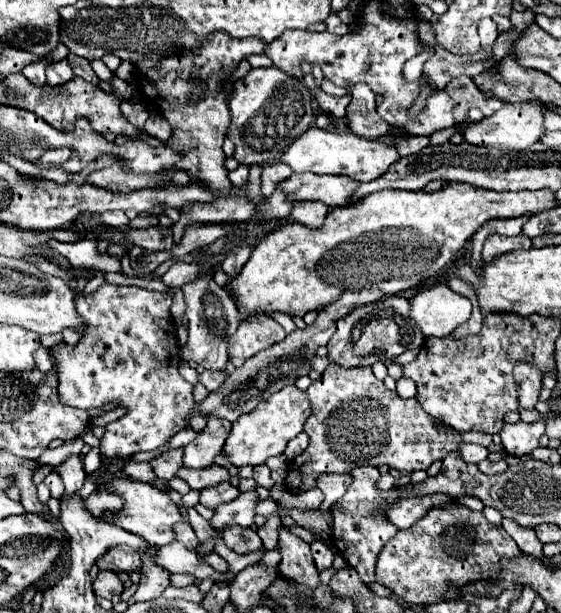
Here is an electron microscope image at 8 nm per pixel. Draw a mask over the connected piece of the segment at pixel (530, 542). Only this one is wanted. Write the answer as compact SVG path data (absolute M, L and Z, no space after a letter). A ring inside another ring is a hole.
M503 519L503 529L515 539L519 549L529 555L543 557L543 543L537 539L535 531L531 527L521 527L519 523L513 523L513 519Z

